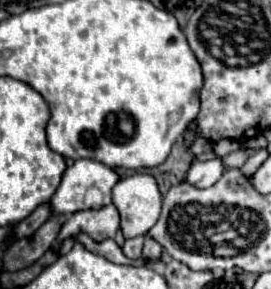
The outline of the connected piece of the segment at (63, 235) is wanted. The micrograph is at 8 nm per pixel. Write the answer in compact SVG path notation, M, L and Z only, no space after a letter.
M108 204L100 210L84 210L84 212L72 214L64 222L64 226L56 238L56 244L62 244L66 238L76 236L78 232L88 234L96 242L102 242L106 238L114 238L118 228L120 228L120 216L118 216L118 210L114 204Z

